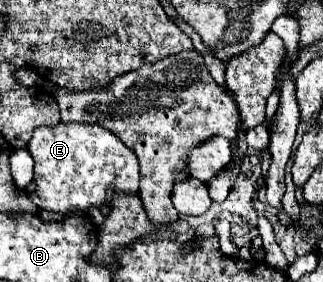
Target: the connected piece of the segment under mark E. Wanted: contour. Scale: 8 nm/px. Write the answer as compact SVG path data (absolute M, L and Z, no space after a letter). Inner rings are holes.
M88 123L38 127L28 143L28 151L34 159L34 181L28 195L38 209L60 215L68 215L72 209L88 213L92 207L100 209L108 203L108 189L138 195L138 157L108 129Z

